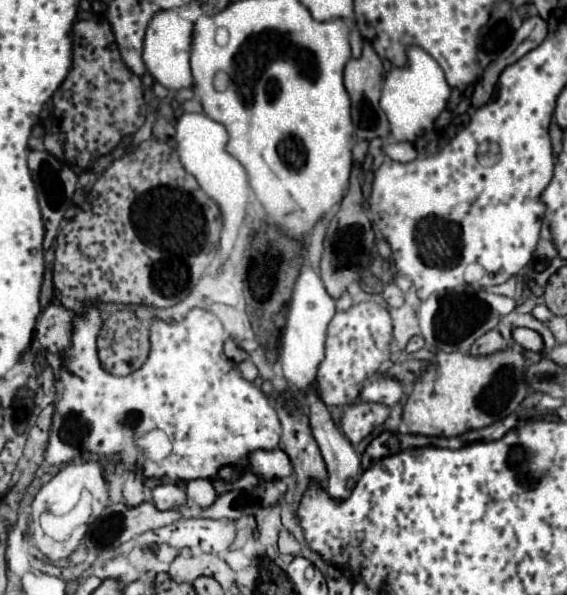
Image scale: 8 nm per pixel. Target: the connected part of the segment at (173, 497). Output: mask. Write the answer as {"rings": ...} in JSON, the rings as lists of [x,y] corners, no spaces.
{"rings":[[[163,484],[163,486],[153,488],[153,504],[159,510],[183,508],[185,506],[185,494],[175,484]]]}

